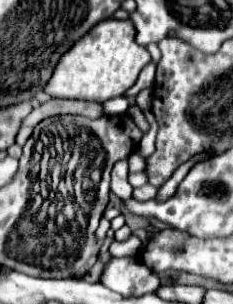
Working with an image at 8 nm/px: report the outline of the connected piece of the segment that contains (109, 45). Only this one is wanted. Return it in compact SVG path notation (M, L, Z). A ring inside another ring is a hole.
M104 19L96 23L54 67L54 75L50 83L46 83L44 91L50 97L66 97L66 99L90 99L104 103L112 97L124 95L128 87L134 85L140 69L150 61L150 53L134 41L134 25L130 19Z

